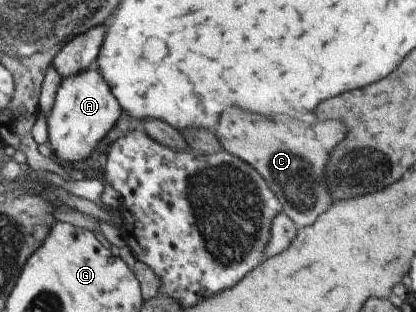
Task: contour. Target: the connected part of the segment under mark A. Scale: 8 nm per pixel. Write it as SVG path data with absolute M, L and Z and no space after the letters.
M93 65L76 76L64 78L57 88L54 105L47 118L48 142L53 155L61 163L88 158L114 128L121 110L108 82Z

